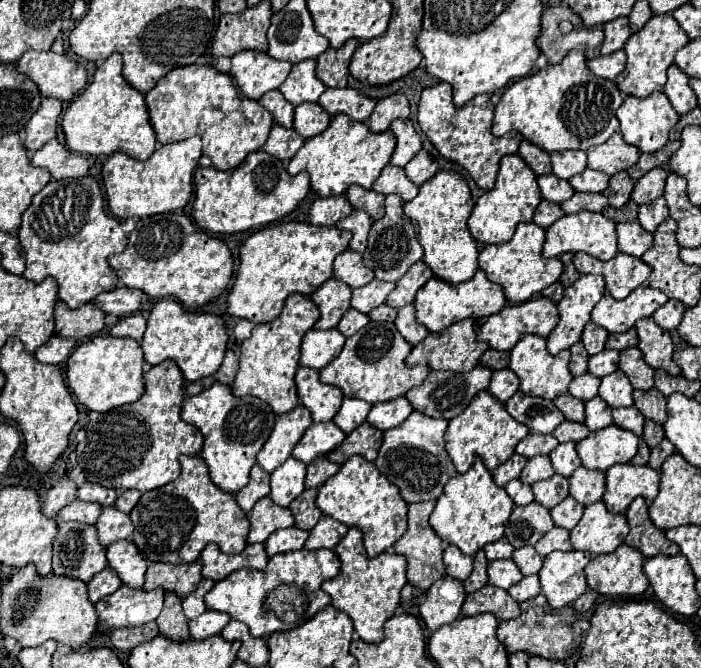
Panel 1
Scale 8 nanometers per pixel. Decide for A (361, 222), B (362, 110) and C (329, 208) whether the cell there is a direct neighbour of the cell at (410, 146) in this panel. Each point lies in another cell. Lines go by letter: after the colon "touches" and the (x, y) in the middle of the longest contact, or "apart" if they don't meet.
A: apart
B: apart
C: apart

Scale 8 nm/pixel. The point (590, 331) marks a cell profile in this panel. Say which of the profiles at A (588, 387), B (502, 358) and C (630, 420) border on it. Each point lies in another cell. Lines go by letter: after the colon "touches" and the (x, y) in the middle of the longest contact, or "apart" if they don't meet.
A: apart
B: apart
C: apart

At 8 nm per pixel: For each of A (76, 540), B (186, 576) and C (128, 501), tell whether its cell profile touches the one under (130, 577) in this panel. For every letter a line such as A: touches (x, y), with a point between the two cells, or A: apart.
A: touches (106, 556)
B: touches (144, 574)
C: apart

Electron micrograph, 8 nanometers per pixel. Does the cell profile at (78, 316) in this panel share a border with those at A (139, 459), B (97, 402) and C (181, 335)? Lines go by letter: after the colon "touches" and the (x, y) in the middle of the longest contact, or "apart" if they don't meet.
A: apart
B: touches (91, 335)
C: apart

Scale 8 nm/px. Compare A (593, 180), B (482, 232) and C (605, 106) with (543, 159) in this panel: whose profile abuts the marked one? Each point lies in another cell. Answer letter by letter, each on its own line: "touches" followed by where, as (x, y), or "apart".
A: apart
B: touches (527, 164)
C: touches (537, 145)

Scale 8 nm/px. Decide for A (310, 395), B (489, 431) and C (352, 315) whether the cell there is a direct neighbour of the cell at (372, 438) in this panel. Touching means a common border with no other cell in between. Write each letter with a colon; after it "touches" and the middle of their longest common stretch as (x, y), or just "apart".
A: apart
B: apart
C: apart

